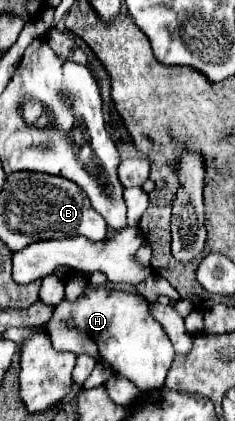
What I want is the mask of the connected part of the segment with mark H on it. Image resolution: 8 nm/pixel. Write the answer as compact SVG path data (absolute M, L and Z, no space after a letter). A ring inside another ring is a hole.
M86 284L76 302L64 298L54 306L52 316L46 322L46 334L56 352L94 356L96 360L108 362L116 374L134 382L142 392L156 390L164 386L166 372L170 370L176 352L162 324L152 318L148 306L148 300L140 294ZM68 318L74 318L74 330L66 328ZM92 344L96 344L98 354L92 354Z

